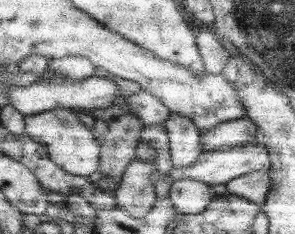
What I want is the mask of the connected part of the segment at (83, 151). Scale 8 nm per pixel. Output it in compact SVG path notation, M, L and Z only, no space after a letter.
M60 108L44 112L42 114L25 117L26 133L30 138L40 141L49 148L49 154L66 171L74 173L76 176L89 177L101 170L102 158L102 138L96 138L95 130L90 130L78 117L76 110L70 108Z

